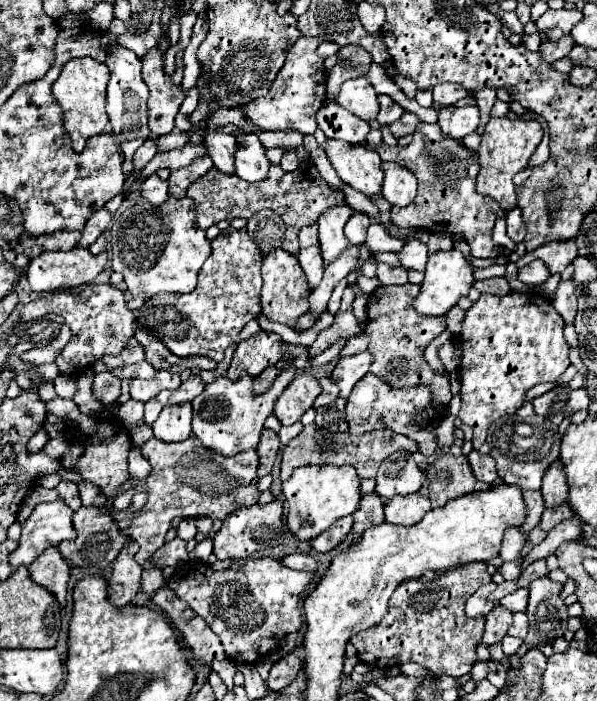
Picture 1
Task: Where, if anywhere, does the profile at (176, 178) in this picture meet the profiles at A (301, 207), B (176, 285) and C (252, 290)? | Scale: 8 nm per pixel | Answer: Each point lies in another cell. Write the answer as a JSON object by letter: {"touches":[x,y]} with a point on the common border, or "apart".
{"A":{"touches":[196,179]},"B":{"touches":[177,197]},"C":"apart"}

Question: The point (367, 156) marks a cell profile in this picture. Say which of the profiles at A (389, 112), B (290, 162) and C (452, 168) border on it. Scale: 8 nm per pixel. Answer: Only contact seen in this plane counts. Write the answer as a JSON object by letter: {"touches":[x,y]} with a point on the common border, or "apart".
{"A":"apart","B":"apart","C":{"touches":[379,155]}}

